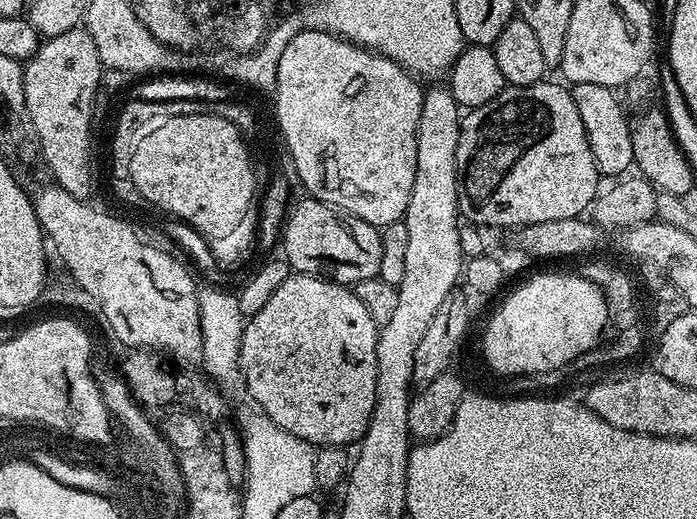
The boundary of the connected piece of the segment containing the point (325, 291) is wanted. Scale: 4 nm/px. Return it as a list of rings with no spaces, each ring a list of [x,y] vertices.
[[[296,274],[244,326],[240,365],[252,400],[282,430],[313,446],[343,448],[364,436],[376,401],[378,329],[351,287]]]

